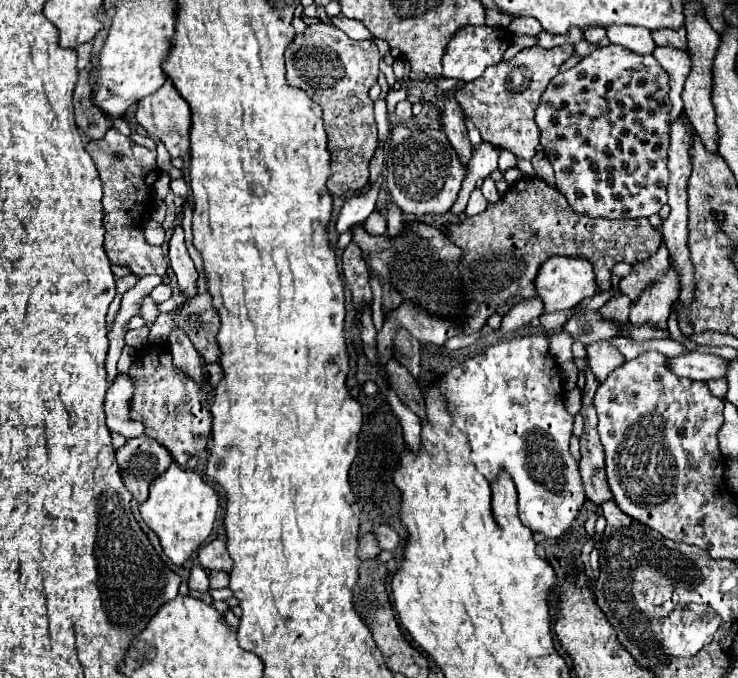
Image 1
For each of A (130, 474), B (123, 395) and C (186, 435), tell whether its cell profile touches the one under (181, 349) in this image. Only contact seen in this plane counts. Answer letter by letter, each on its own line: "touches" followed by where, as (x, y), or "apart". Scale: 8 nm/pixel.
A: apart
B: apart
C: touches (183, 370)

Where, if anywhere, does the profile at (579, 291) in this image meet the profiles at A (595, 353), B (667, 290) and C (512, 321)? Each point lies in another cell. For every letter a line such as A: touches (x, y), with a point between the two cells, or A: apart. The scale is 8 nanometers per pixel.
A: apart
B: apart
C: touches (542, 302)

